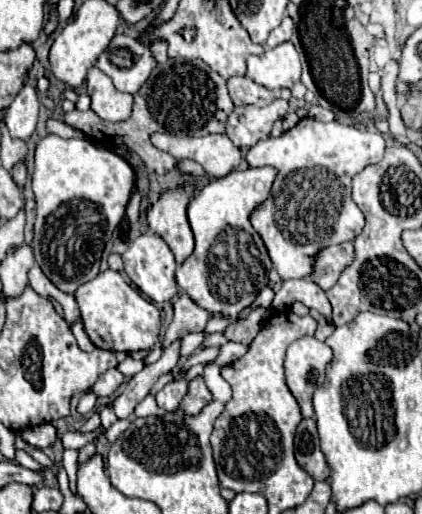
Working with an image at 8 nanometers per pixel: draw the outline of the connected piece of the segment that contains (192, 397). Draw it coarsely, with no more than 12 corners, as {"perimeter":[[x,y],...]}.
{"perimeter":[[204,377],[190,379],[180,403],[186,415],[198,415],[212,401]]}

